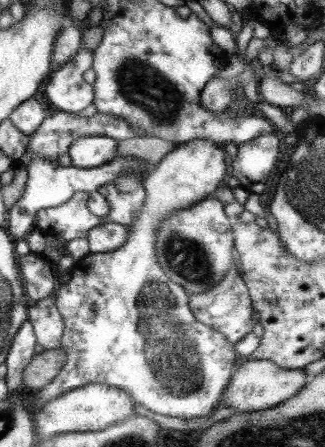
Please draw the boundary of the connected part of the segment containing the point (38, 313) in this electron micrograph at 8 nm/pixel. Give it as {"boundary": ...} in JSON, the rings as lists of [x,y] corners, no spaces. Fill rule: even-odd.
{"boundary":[[[46,297],[27,307],[27,322],[32,326],[36,342],[44,350],[58,349],[63,323],[53,297]]]}

